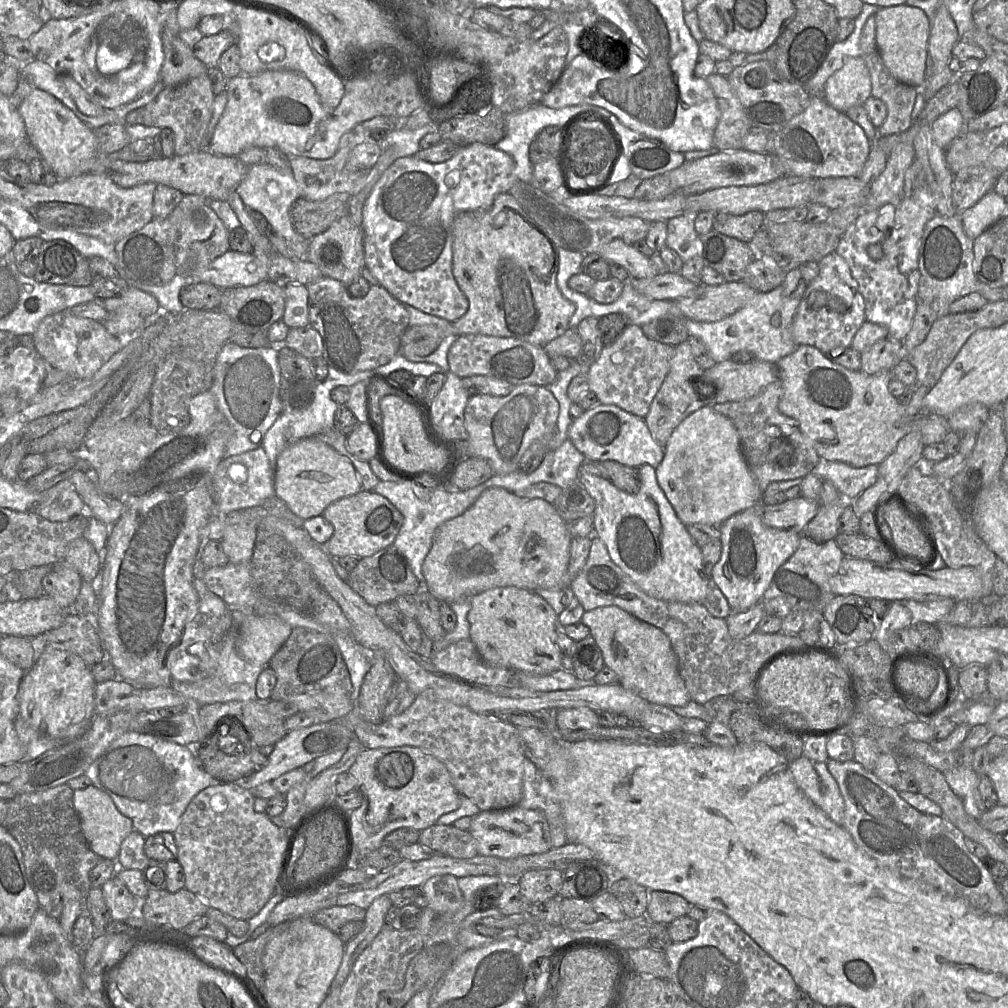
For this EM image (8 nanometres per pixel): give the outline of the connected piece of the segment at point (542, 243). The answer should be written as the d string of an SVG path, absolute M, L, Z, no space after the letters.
M498 194L491 208L485 212L468 211L457 214L452 225L452 235L453 275L468 300L467 312L451 323L453 334L510 337L544 346L565 333L576 311L576 305L567 300L557 286L557 247L511 194Z

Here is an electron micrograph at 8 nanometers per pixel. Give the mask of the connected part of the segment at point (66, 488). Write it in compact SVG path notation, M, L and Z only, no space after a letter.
M62 480L47 490L45 500L34 510L41 517L58 522L85 511L85 502L69 480Z

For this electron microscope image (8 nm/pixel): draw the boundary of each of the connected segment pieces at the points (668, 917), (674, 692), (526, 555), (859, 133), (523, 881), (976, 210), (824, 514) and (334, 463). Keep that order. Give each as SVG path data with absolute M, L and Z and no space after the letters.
M650 891L646 916L651 922L669 925L687 915L691 905L681 896L664 891Z
M603 606L585 611L581 618L600 648L604 664L617 675L617 683L646 701L669 707L684 706L691 701L678 670L677 657L668 636L617 606Z
M498 487L485 490L475 503L462 515L441 524L432 541L431 548L422 564L424 576L423 587L427 589L440 602L452 603L461 599L470 599L472 596L495 587L515 586L535 592L542 589L563 589L567 586L567 569L570 557L570 544L572 538L568 531L568 523L560 516L556 507L541 498L519 497L514 493Z
M812 96L804 111L794 116L783 128L772 132L772 150L783 165L786 175L813 179L858 177L868 159L871 143L863 129L845 113L831 107L823 96Z
M532 869L518 878L520 893L529 903L541 903L558 898L563 871L558 869Z
M994 190L987 192L974 206L960 213L966 235L975 240L987 228L1002 219L1006 198Z
M821 504L817 515L807 524L802 535L816 542L835 539L840 533L838 520L843 512L843 504Z
M316 437L299 439L281 452L276 463L274 487L277 496L303 520L323 516L331 504L363 490L350 460Z

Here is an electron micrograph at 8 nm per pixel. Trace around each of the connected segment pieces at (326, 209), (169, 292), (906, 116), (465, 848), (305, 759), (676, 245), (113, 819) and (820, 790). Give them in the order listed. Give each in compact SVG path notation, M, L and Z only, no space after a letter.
M336 193L318 201L298 198L291 208L291 221L295 230L311 240L348 214L351 197L347 193Z
M175 275L169 282L162 285L145 285L131 279L124 279L129 285L152 294L158 300L164 313L177 314L184 310L180 302L180 291L184 286L195 283L191 277Z
M875 15L870 16L863 27L860 37L860 54L870 74L872 96L883 101L887 107L887 117L883 125L878 128L878 137L883 138L908 131L913 124L913 110L919 88L896 80L883 64L876 44Z
M433 825L420 833L418 843L440 855L471 859L478 855L477 843L469 831L454 825Z
M344 720L315 723L305 728L290 731L275 744L274 750L268 757L268 764L238 784L251 791L260 784L272 782L279 776L296 768L300 768L316 758L337 750L346 750L354 738L354 731Z
M683 214L666 222L667 246L684 262L701 254L700 236L694 227L694 215Z
M92 784L85 789L74 790L73 804L89 848L102 859L116 861L122 841L134 830L132 821L119 812L107 793Z
M801 756L790 764L799 789L834 823L842 825L844 800L826 763L814 762Z

